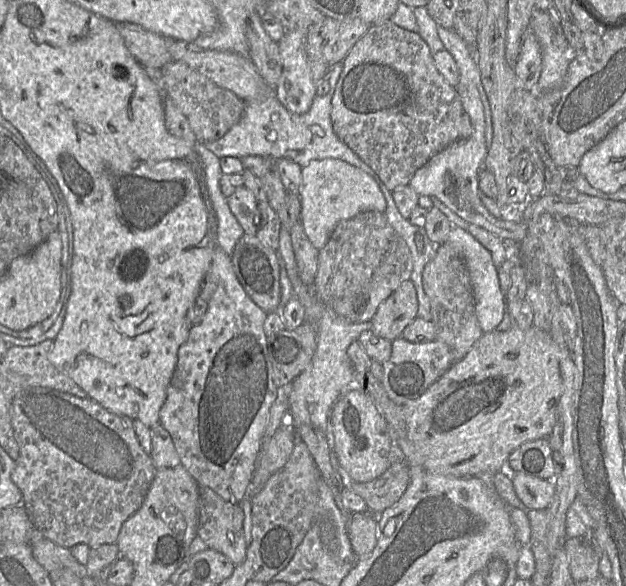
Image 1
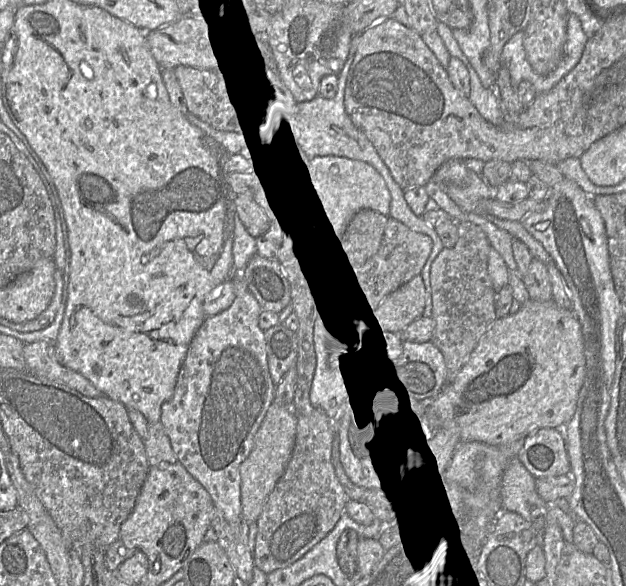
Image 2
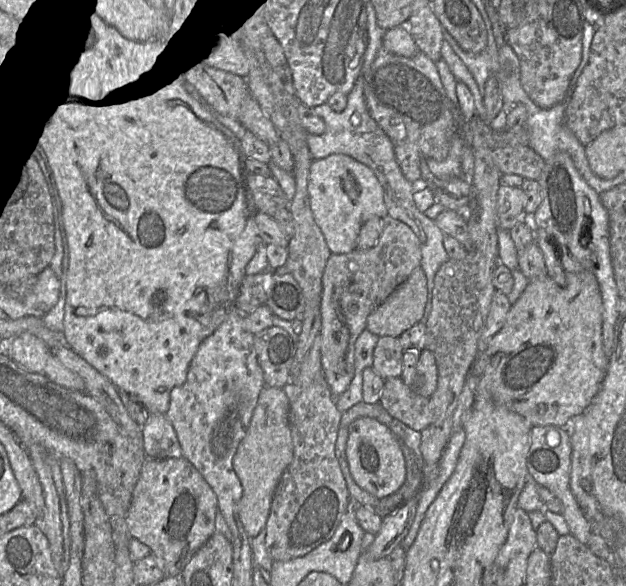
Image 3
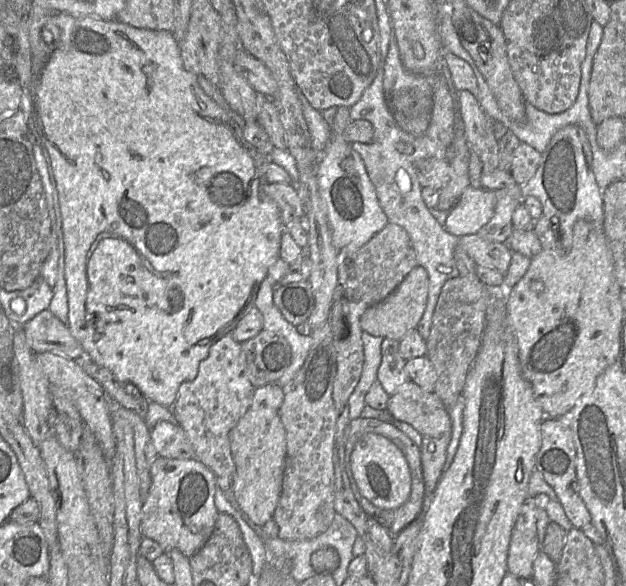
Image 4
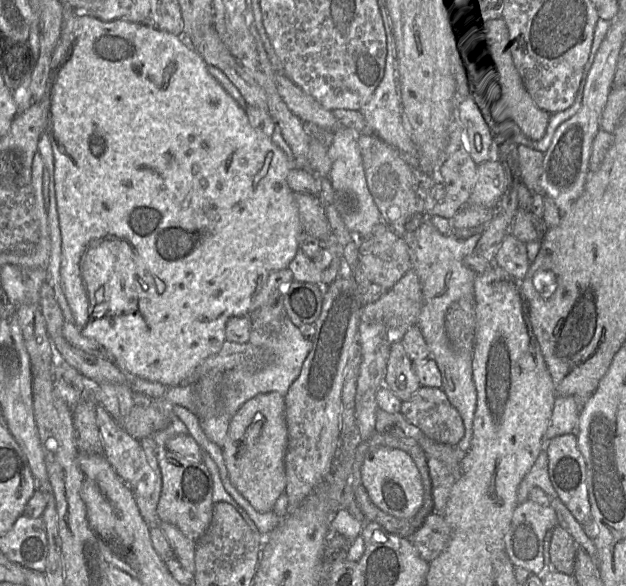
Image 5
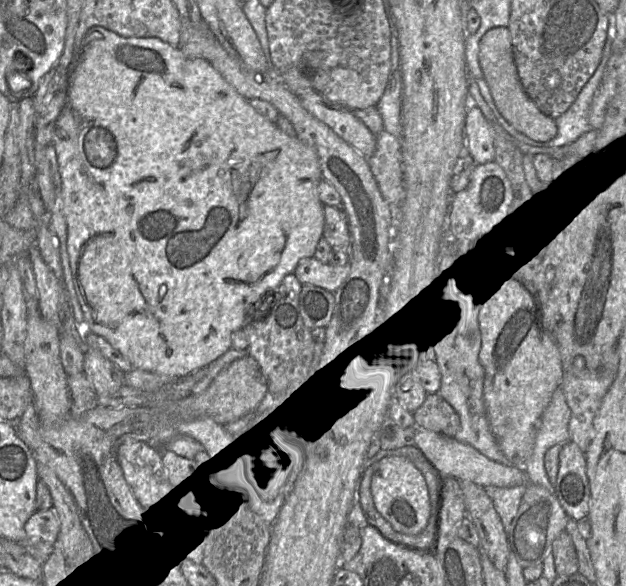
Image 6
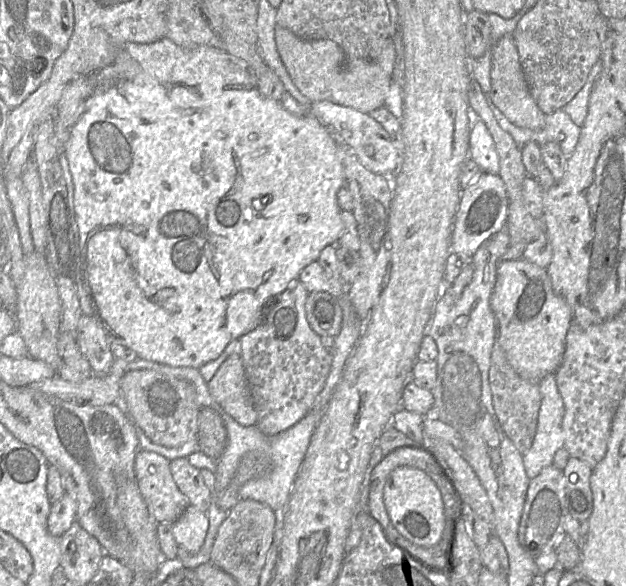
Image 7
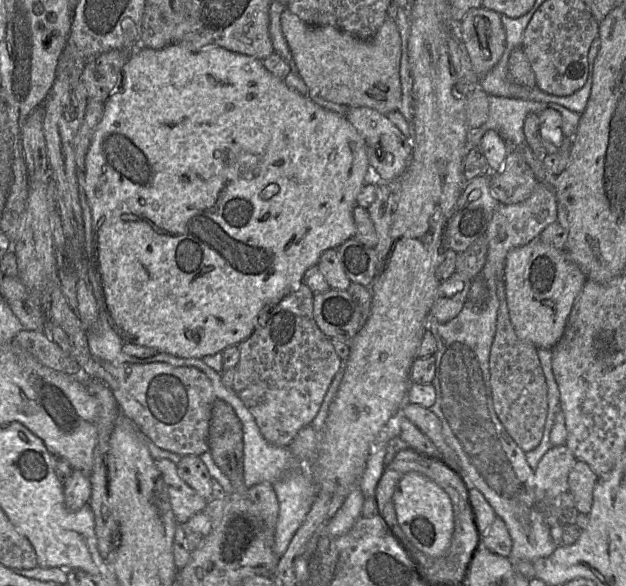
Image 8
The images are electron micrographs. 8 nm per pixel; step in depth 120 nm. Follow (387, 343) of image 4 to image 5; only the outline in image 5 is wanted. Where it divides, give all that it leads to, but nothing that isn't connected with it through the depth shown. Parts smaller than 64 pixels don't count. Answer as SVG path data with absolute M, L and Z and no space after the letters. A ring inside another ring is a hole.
M401 341L390 344L384 385L401 401L408 400L421 386Z

